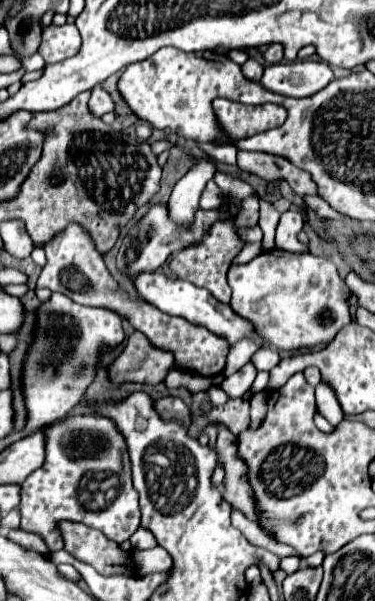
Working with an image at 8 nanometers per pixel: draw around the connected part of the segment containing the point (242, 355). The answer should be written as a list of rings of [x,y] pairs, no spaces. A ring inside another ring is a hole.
[[[238,342],[234,346],[230,346],[228,358],[226,358],[226,368],[224,368],[224,376],[230,376],[234,372],[238,372],[246,362],[250,362],[252,354],[258,350],[258,346],[254,342]]]

